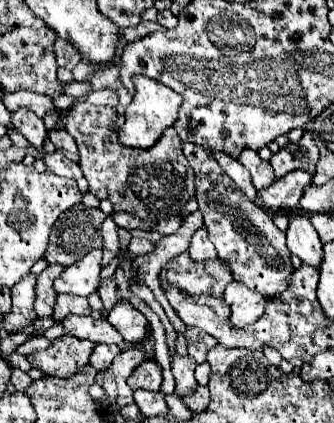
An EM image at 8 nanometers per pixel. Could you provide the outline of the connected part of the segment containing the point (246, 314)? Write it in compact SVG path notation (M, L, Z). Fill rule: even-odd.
M232 281L226 287L224 301L232 309L230 321L234 327L246 327L250 323L256 323L264 315L264 309L268 303L266 297L250 291L246 285L240 285L238 281Z

